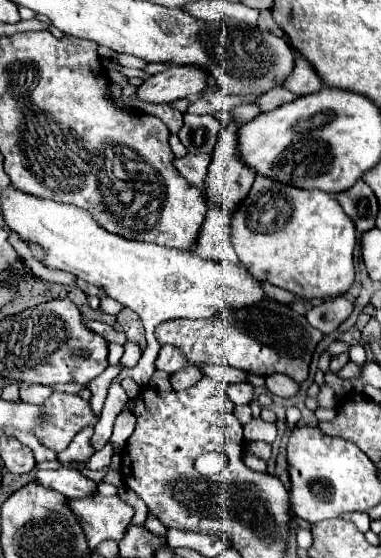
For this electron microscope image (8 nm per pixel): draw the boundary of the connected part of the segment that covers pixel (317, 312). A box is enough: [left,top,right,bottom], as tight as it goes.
[307,297,353,335]

